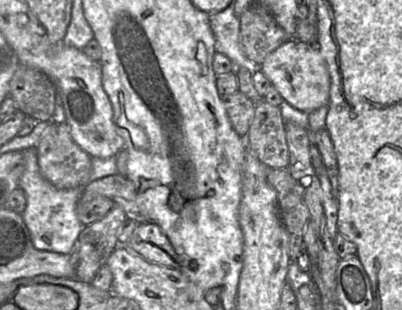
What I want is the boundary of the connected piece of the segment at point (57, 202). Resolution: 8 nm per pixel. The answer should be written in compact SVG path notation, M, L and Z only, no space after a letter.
M36 148L23 150L24 171L19 180L19 188L26 195L26 208L21 214L29 231L35 249L70 255L83 229L76 214L77 201L82 187L58 189L48 182L40 173Z

